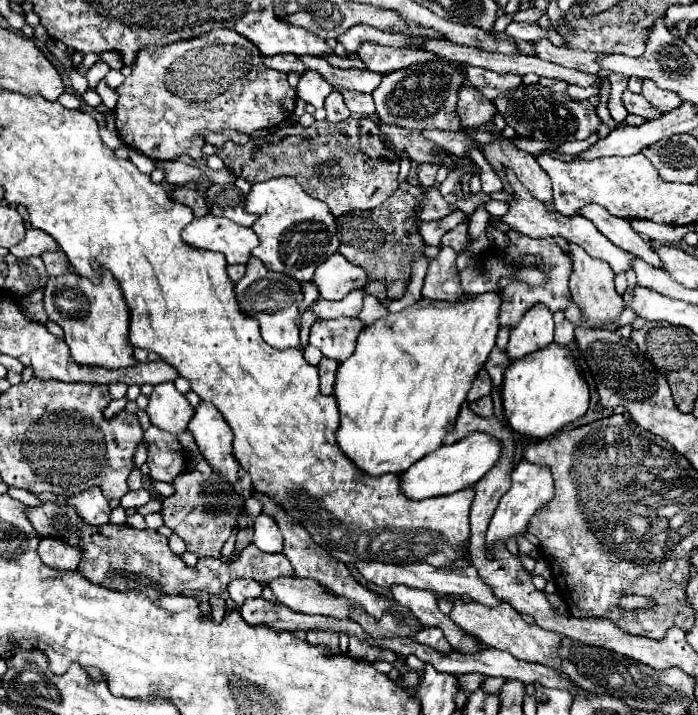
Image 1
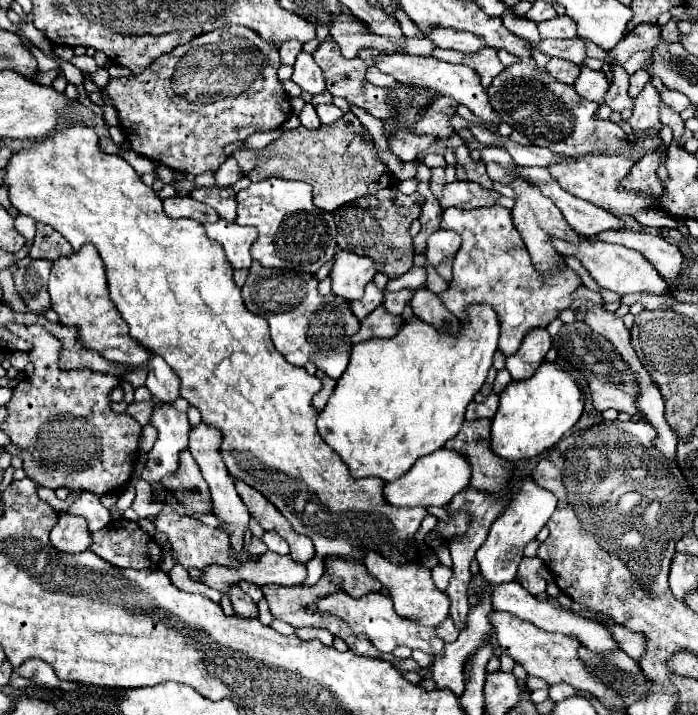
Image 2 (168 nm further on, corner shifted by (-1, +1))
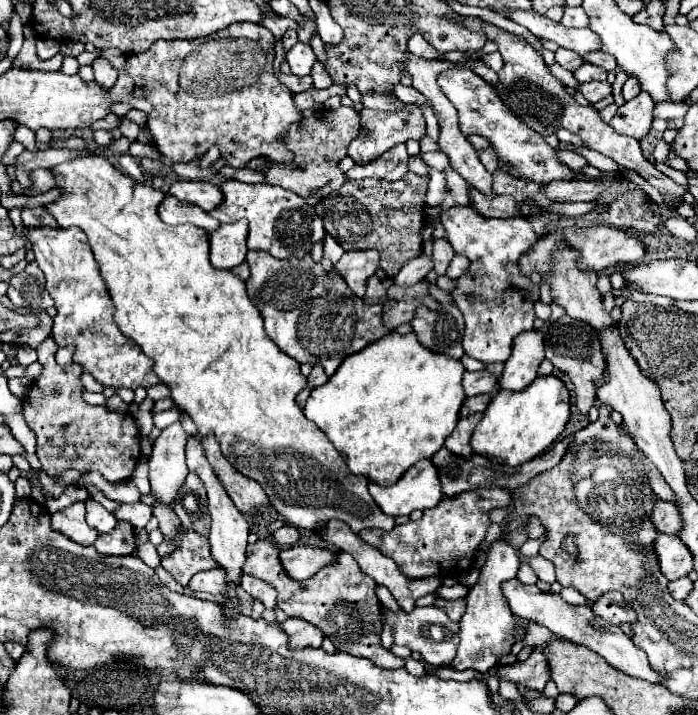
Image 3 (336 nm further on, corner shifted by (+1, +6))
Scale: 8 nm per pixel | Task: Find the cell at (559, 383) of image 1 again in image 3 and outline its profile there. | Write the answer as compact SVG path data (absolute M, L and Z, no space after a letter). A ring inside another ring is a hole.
M536 377L524 391L500 391L484 411L482 421L476 425L470 447L474 453L488 457L502 465L522 465L544 453L564 431L570 417L570 395L566 385L554 377Z

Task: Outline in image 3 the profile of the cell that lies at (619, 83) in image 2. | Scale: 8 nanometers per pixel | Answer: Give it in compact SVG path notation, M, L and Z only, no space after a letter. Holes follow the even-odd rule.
M588 81L588 83L578 83L578 87L576 87L588 101L592 101L592 103L596 103L596 101L600 101L602 97L606 97L606 95L610 95L612 93L612 87L610 87L610 83L600 83L600 81Z

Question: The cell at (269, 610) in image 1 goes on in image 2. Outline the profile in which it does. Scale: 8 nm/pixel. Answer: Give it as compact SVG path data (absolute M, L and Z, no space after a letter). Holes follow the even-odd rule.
M232 586L230 594L232 594L232 606L234 606L236 616L240 616L240 618L258 618L258 606L238 586Z

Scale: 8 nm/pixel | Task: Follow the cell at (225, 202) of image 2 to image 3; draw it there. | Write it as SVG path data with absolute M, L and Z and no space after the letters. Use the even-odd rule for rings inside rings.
M176 181L170 187L168 195L194 203L194 205L200 205L206 211L210 211L222 203L220 189L210 181Z

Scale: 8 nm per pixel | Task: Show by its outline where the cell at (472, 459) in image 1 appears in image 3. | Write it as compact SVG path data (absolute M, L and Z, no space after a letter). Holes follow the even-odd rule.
M422 459L412 465L394 485L380 487L370 483L368 491L378 507L390 517L410 515L416 509L424 511L436 507L442 499L438 471L430 459Z

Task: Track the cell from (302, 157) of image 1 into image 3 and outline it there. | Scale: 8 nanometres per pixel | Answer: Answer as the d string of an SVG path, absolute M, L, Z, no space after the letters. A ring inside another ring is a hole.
M352 107L338 109L318 109L316 115L304 119L302 123L294 123L286 133L286 147L294 153L292 163L274 163L264 171L266 181L270 185L280 185L298 193L300 197L326 197L336 193L344 179L344 173L338 169L338 161L346 155L350 141L360 131L360 115Z

